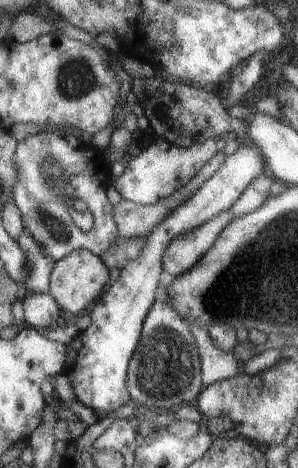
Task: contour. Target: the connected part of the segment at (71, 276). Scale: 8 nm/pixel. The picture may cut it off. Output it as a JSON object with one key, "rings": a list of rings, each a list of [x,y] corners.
{"rings":[[[74,250],[53,265],[46,293],[61,310],[77,316],[85,313],[97,301],[108,282],[109,271],[100,256],[86,250]]]}

